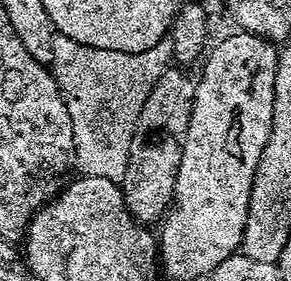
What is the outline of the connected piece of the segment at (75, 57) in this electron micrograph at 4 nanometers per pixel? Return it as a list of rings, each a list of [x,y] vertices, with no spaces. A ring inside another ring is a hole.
[[[55,34],[52,41],[52,61],[48,67],[56,81],[58,92],[64,97],[64,105],[68,105],[68,117],[72,117],[74,167],[80,169],[82,175],[108,177],[108,181],[121,184],[124,169],[128,169],[128,153],[132,145],[136,121],[140,117],[140,109],[144,109],[144,101],[148,101],[148,93],[152,93],[156,81],[160,81],[166,68],[171,66],[173,58],[174,50],[169,37],[161,39],[157,45],[144,53],[120,53],[80,45],[68,37]]]

